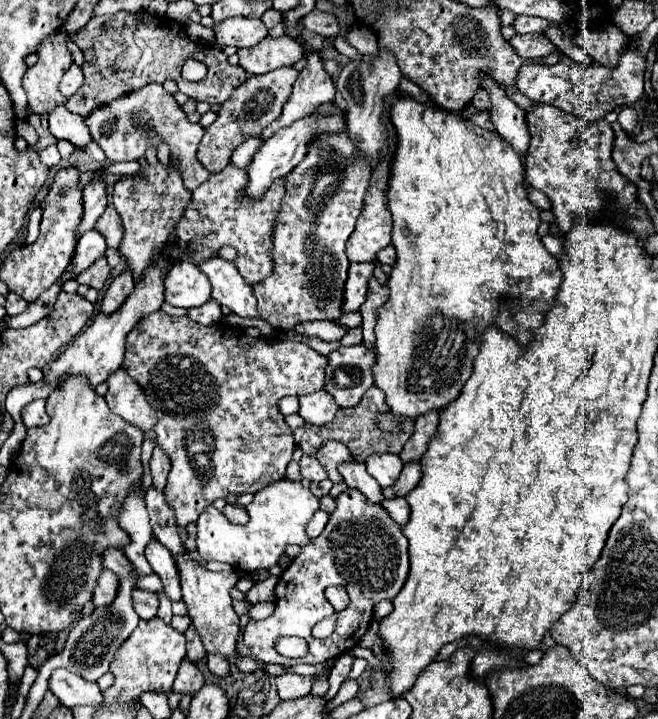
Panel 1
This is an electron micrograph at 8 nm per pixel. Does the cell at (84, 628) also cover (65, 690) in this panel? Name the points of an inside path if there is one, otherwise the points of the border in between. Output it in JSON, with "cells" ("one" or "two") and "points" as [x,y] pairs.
{"cells":"two","points":[[51,677],[55,669],[65,668],[84,677],[84,680],[97,681]]}

